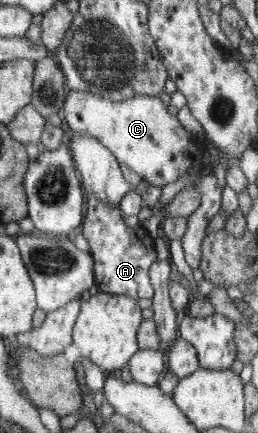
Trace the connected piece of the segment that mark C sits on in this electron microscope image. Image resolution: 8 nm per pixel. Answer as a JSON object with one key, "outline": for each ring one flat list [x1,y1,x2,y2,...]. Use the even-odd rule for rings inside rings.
{"outline":[[71,89,67,92,62,108,64,124,68,130,96,138,112,152,121,166,127,166,150,184,163,188,167,183,178,181,182,177,182,173,186,173,186,171,198,176,199,180,196,180,193,186,186,189,193,188,199,193,200,207,195,212,195,216,188,219,185,235,181,239,185,261,190,268,196,269,202,263,202,243,207,235,206,230,211,227,212,219,221,211,221,192,223,189,218,186,214,171,210,167,202,165,207,143,204,139,193,139,188,131,178,123,178,119,166,111,166,107,158,96,153,95,137,95,137,97,122,101,112,101,108,97,95,95,89,91]]}

